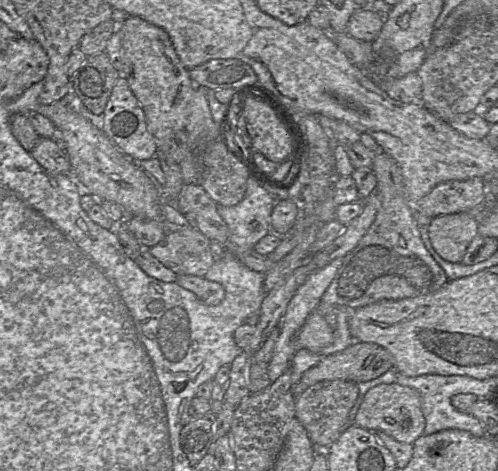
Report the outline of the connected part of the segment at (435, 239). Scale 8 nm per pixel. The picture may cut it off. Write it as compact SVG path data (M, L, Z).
M458 212L432 218L427 228L434 250L444 260L460 263L473 238L479 235L479 220Z

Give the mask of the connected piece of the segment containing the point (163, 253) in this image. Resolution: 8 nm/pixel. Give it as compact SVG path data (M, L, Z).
M190 226L168 231L149 252L177 275L203 277L214 263L209 238Z

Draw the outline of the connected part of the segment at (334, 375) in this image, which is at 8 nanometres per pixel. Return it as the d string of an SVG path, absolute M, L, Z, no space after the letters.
M354 341L353 344L341 352L326 356L318 365L305 371L301 380L296 385L292 385L292 393L297 397L310 386L326 380L339 379L355 383L366 382L380 377L390 369L395 369L395 364L389 351L373 343Z

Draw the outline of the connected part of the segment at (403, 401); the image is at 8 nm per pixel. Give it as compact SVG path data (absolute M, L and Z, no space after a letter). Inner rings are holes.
M397 382L379 384L365 394L354 424L372 432L384 432L399 442L413 444L423 435L425 428L420 393L412 387Z

